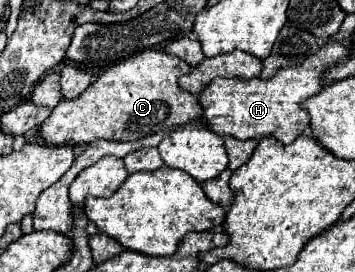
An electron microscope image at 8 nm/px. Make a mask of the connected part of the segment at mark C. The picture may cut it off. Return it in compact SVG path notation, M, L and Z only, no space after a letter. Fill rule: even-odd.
M141 51L129 59L111 65L83 95L63 99L51 115L39 125L41 137L49 145L91 143L95 139L107 141L137 141L147 135L169 131L173 127L201 119L199 99L179 87L179 77L191 71L179 57L161 51Z

